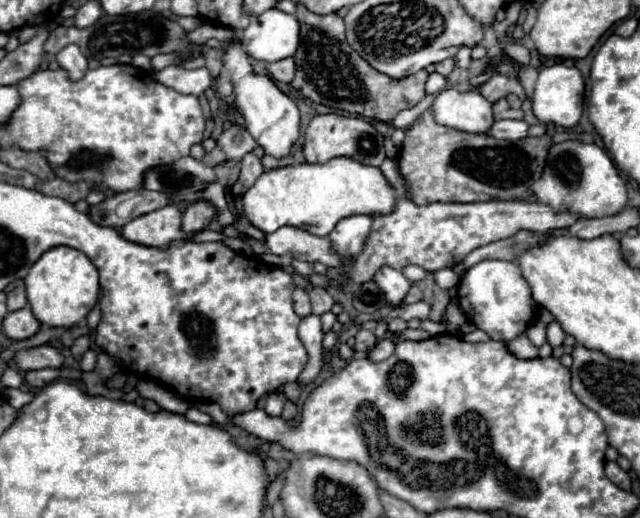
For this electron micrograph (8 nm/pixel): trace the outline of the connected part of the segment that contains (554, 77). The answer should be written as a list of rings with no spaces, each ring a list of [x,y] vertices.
[[[562,63],[540,69],[538,81],[534,87],[532,107],[534,107],[534,115],[542,123],[554,123],[554,125],[566,127],[566,129],[574,127],[584,113],[584,79],[582,79],[582,73],[576,67],[566,67]]]

